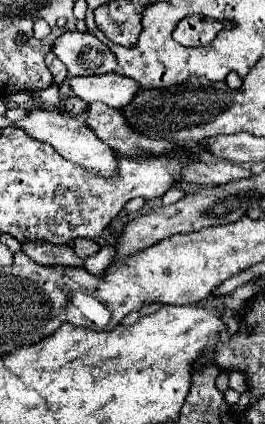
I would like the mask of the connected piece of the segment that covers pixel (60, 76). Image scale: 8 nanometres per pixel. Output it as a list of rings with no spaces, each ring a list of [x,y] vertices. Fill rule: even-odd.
[[[48,52],[48,54],[46,54],[46,64],[48,64],[48,68],[50,68],[52,76],[54,76],[54,84],[56,84],[56,86],[62,86],[62,82],[68,78],[66,66],[56,58],[54,52]]]

